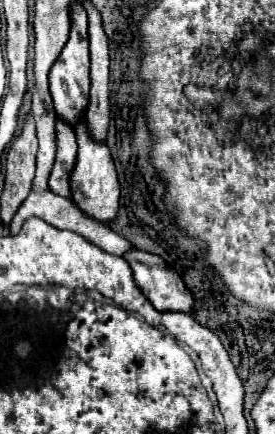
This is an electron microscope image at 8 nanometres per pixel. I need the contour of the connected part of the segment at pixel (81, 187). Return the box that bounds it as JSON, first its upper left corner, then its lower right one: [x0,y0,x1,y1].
[69,118,119,222]

